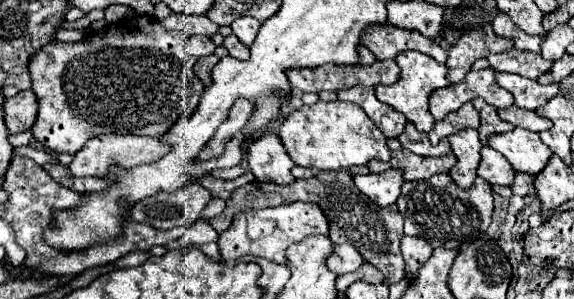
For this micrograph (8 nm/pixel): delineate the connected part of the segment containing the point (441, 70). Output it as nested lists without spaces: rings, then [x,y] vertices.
[[[404,51],[396,55],[396,63],[400,65],[400,81],[396,81],[396,85],[376,85],[376,97],[394,107],[396,111],[404,113],[408,121],[412,121],[416,125],[418,131],[428,133],[434,127],[434,117],[428,109],[428,95],[438,89],[438,87],[446,87],[450,81],[446,79],[448,67],[444,63],[438,63],[436,59],[420,53],[420,51]]]

